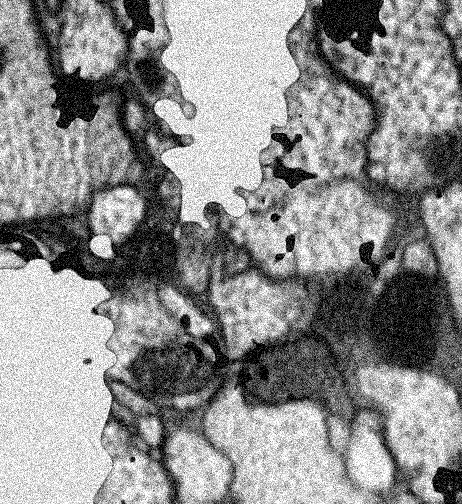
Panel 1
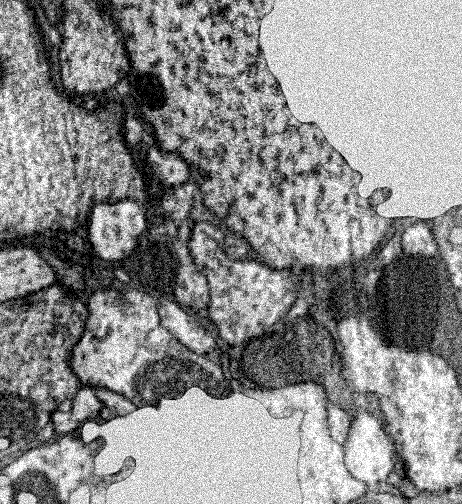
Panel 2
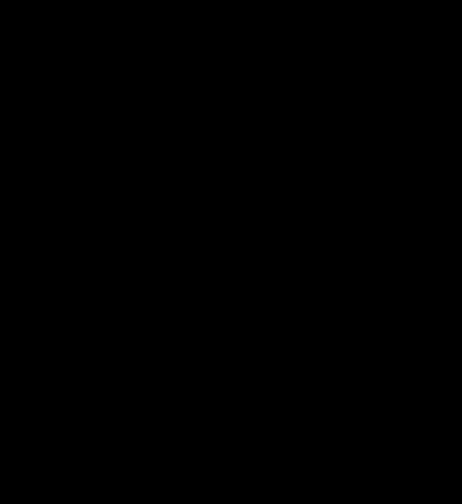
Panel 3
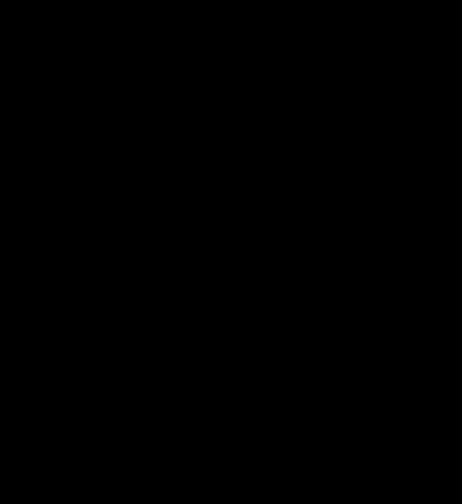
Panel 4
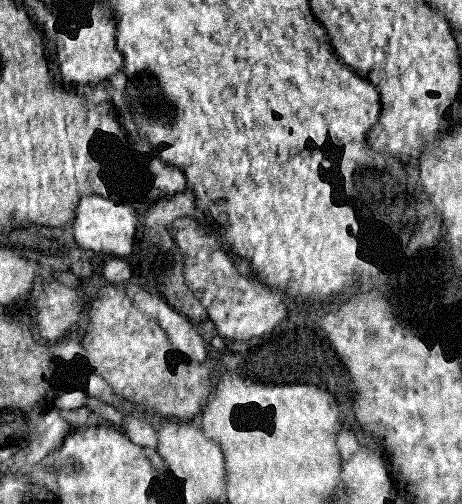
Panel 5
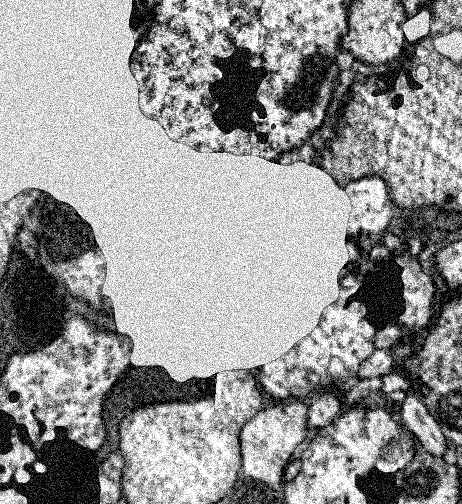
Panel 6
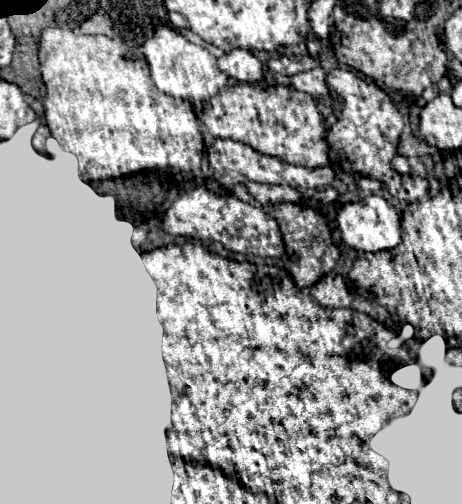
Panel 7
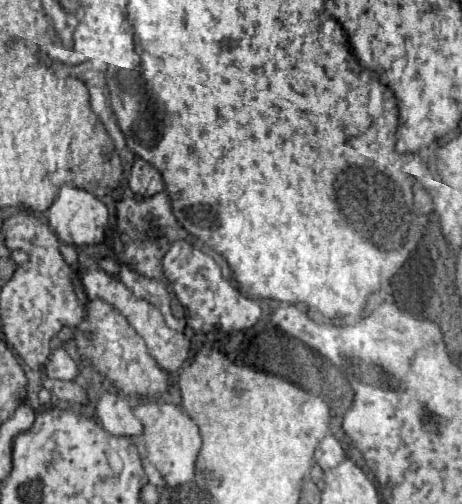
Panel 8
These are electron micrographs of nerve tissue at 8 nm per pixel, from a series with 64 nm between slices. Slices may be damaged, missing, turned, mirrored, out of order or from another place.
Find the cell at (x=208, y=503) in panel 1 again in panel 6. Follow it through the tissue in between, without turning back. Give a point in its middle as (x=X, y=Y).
(x=268, y=441)

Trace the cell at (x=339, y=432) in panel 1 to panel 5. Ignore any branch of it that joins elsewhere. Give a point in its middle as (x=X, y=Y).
(x=346, y=444)

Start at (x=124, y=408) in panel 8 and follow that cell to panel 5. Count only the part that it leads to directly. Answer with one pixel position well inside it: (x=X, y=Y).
(x=139, y=432)

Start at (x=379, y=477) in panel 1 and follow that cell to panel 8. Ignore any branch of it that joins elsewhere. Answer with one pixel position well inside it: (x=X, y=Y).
(x=349, y=499)

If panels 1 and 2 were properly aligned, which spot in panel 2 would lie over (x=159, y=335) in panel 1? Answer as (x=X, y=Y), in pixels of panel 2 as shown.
(x=161, y=350)

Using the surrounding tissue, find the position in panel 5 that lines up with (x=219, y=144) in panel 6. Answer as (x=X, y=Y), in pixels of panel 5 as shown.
(x=241, y=127)

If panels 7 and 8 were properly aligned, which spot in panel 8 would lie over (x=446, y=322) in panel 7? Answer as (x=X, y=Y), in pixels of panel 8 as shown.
(x=60, y=94)

